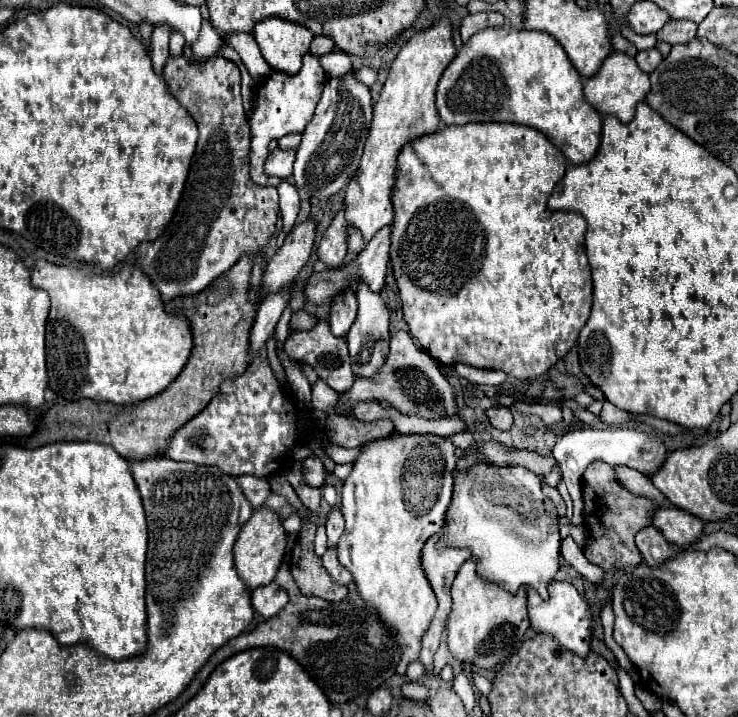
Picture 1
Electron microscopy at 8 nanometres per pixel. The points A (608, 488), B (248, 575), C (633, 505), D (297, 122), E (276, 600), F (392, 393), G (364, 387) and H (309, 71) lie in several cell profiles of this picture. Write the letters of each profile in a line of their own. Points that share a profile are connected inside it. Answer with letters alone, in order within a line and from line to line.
A C
B
D H
E
F G

